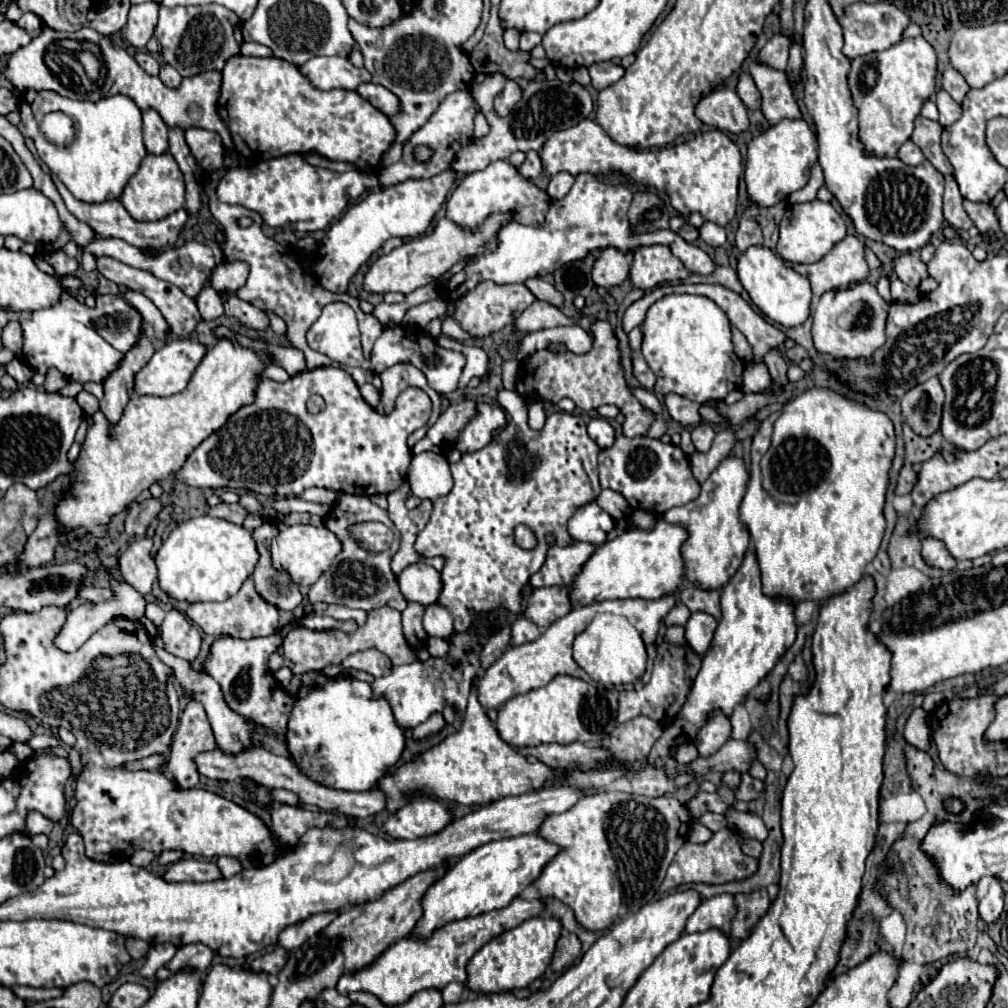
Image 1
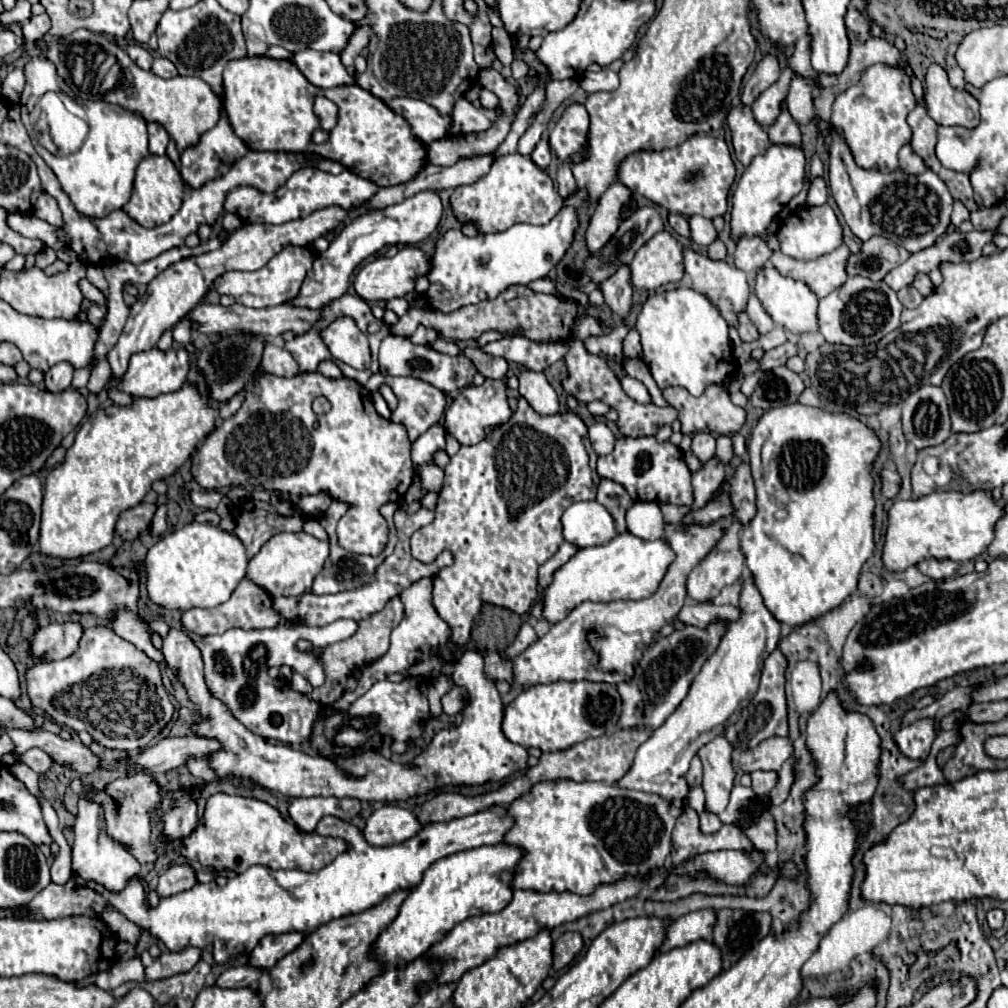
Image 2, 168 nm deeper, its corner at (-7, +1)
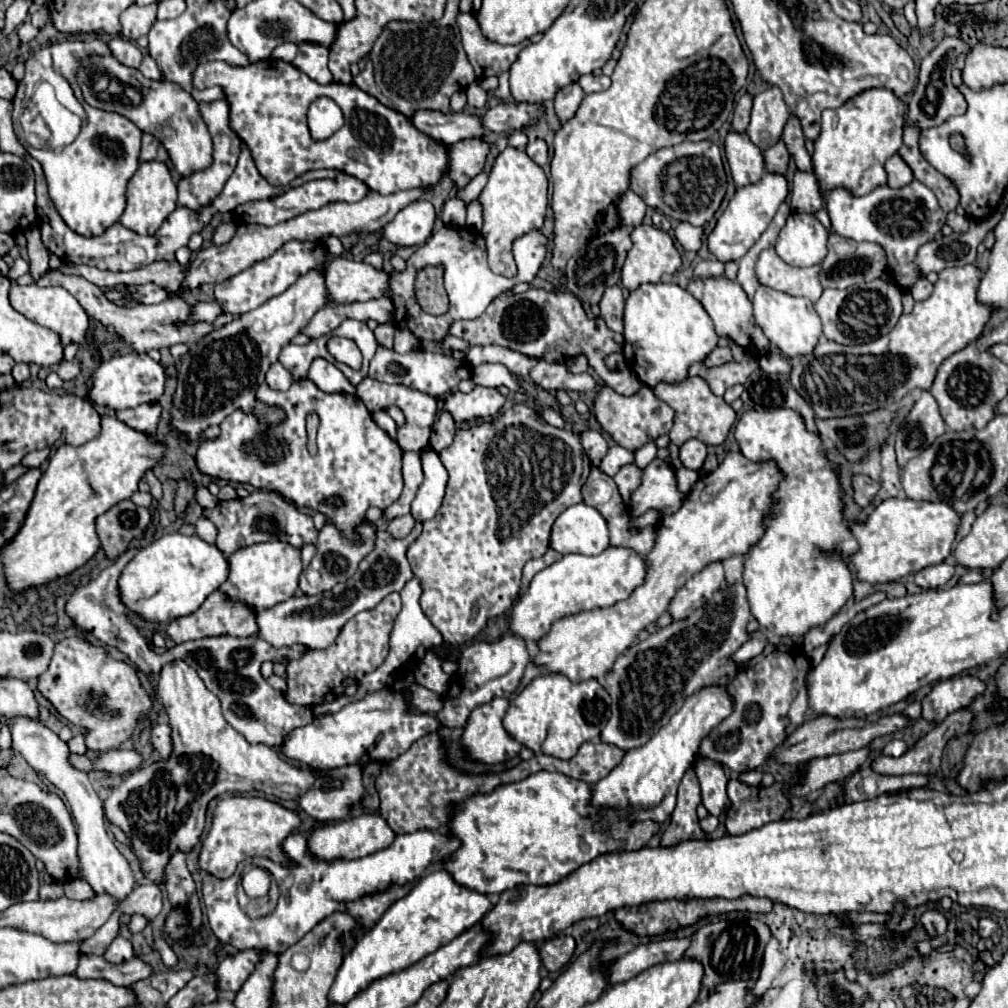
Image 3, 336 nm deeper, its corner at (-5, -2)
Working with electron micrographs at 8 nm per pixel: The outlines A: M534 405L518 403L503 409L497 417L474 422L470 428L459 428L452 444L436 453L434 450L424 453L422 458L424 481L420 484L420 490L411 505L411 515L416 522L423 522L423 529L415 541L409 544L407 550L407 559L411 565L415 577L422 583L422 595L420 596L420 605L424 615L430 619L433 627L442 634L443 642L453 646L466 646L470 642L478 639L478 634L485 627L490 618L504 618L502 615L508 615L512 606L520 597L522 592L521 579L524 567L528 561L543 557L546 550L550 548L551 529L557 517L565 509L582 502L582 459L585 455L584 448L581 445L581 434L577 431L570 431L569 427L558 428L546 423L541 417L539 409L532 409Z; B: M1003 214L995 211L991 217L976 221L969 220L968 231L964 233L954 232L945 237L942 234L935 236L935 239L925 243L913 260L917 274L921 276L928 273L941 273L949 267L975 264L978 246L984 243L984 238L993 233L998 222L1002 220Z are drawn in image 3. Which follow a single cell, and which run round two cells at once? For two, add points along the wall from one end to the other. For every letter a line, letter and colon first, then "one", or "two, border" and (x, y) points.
A: two, border (439, 454), (439, 460), (445, 468), (448, 480), (439, 508), (430, 518), (422, 521)
B: one

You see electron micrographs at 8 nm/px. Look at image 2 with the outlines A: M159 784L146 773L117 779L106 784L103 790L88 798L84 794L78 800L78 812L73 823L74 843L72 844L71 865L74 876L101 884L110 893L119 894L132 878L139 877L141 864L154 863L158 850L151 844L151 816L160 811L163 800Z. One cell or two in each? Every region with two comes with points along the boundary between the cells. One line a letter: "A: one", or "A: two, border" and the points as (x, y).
A: two, border (90, 797), (102, 806), (107, 833), (113, 839), (120, 842), (140, 865)

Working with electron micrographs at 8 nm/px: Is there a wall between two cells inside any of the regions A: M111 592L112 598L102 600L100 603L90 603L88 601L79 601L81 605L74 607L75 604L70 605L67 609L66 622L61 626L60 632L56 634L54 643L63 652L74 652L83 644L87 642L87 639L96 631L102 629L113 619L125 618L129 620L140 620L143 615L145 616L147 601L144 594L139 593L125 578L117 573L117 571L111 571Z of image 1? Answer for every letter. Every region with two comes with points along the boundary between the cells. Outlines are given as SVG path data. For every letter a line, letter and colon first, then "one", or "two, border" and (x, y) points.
A: one

